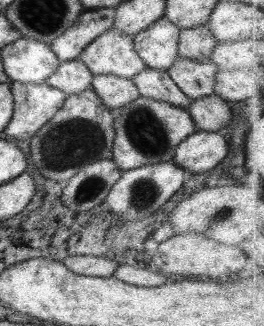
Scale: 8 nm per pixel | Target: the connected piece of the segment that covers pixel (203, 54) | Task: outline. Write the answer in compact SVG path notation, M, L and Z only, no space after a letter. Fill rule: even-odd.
M207 25L179 30L177 54L182 58L205 60L217 45Z

